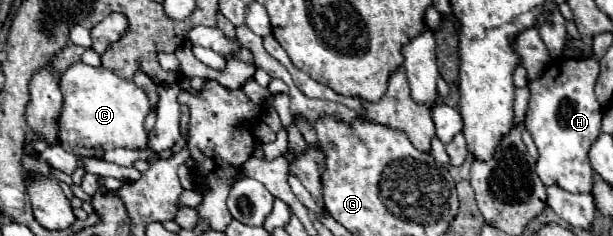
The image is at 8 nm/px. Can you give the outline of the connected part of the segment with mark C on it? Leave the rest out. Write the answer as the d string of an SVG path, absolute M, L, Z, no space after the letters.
M76 64L60 76L60 90L64 94L64 104L58 120L58 138L64 150L102 158L102 152L112 148L144 148L144 118L150 112L150 100L134 82L120 78L102 66L92 68Z

